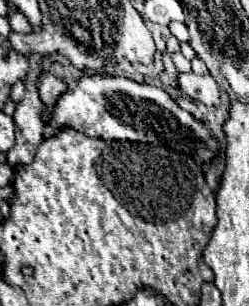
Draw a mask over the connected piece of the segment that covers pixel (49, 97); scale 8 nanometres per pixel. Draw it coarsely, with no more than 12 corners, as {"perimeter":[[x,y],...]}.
{"perimeter":[[45,75],[39,93],[45,105],[43,119],[51,115],[51,107],[69,87],[61,77]]}

